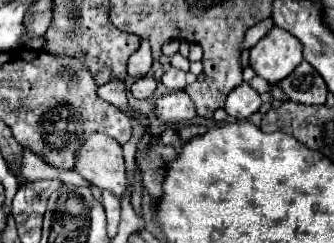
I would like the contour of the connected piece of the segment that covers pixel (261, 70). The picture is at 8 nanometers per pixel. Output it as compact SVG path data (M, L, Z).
M272 27L252 49L250 65L258 77L278 83L290 75L304 59L302 43L288 31Z

